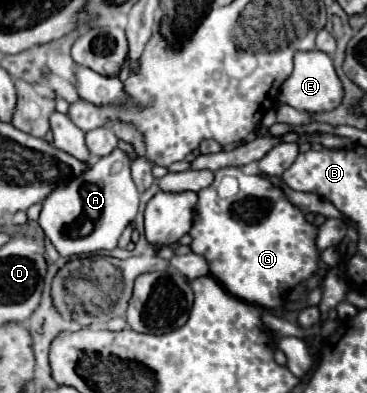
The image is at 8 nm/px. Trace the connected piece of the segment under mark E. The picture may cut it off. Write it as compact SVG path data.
M317 49L307 51L307 53L297 53L293 73L281 85L279 101L295 107L299 111L323 113L323 111L333 111L341 103L341 99L343 99L343 85L335 73L331 57L323 51L317 51Z

